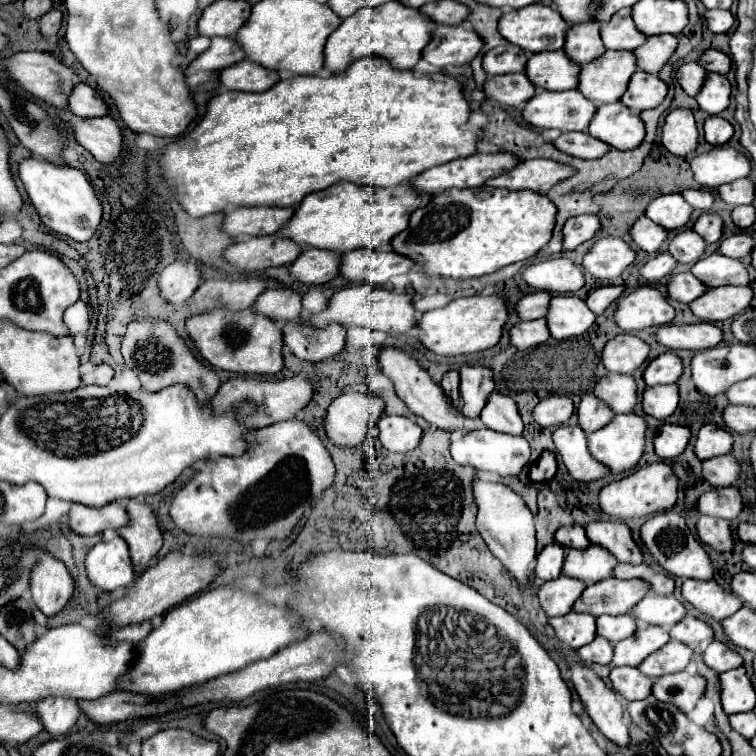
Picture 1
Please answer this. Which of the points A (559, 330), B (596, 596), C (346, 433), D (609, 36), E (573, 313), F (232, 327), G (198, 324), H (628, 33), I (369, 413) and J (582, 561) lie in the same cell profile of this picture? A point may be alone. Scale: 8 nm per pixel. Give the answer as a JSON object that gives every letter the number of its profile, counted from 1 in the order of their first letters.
{"A":1,"B":2,"C":3,"D":4,"E":1,"F":5,"G":5,"H":4,"I":3,"J":6}

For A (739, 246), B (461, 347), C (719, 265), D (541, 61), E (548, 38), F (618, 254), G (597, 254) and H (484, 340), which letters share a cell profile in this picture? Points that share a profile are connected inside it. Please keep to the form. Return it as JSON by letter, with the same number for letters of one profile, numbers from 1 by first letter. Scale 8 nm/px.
{"A":1,"B":2,"C":3,"D":4,"E":5,"F":6,"G":6,"H":2}

